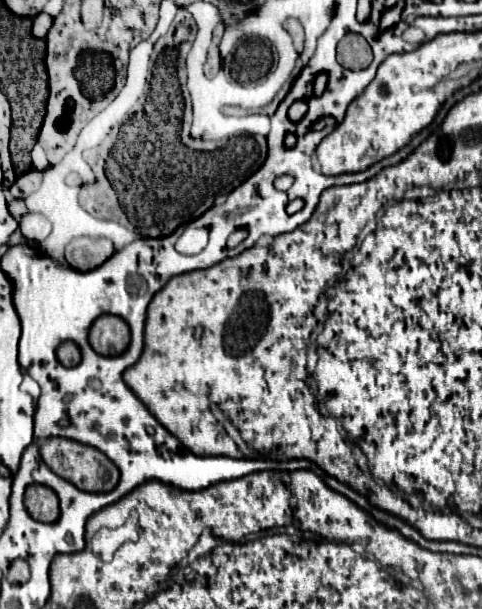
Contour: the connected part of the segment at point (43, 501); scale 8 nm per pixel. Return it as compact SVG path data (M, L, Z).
M31 485L25 491L25 507L33 519L43 523L53 523L61 515L59 497L45 485Z

